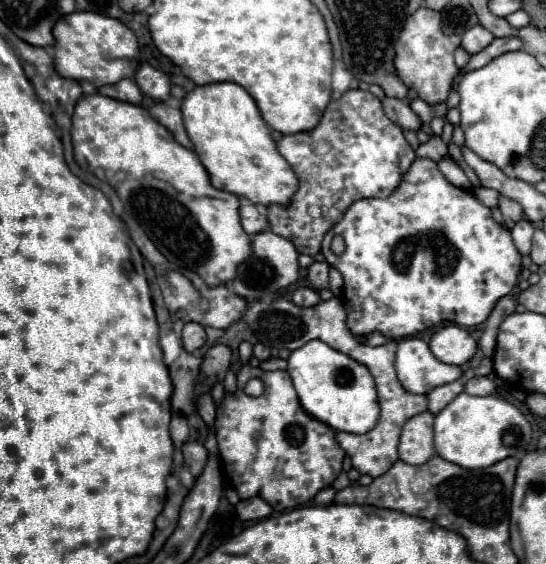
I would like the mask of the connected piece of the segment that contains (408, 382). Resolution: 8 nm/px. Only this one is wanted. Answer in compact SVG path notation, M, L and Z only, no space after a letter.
M404 338L396 350L396 376L410 394L428 394L436 386L460 378L460 366L450 366L430 352L422 338Z

